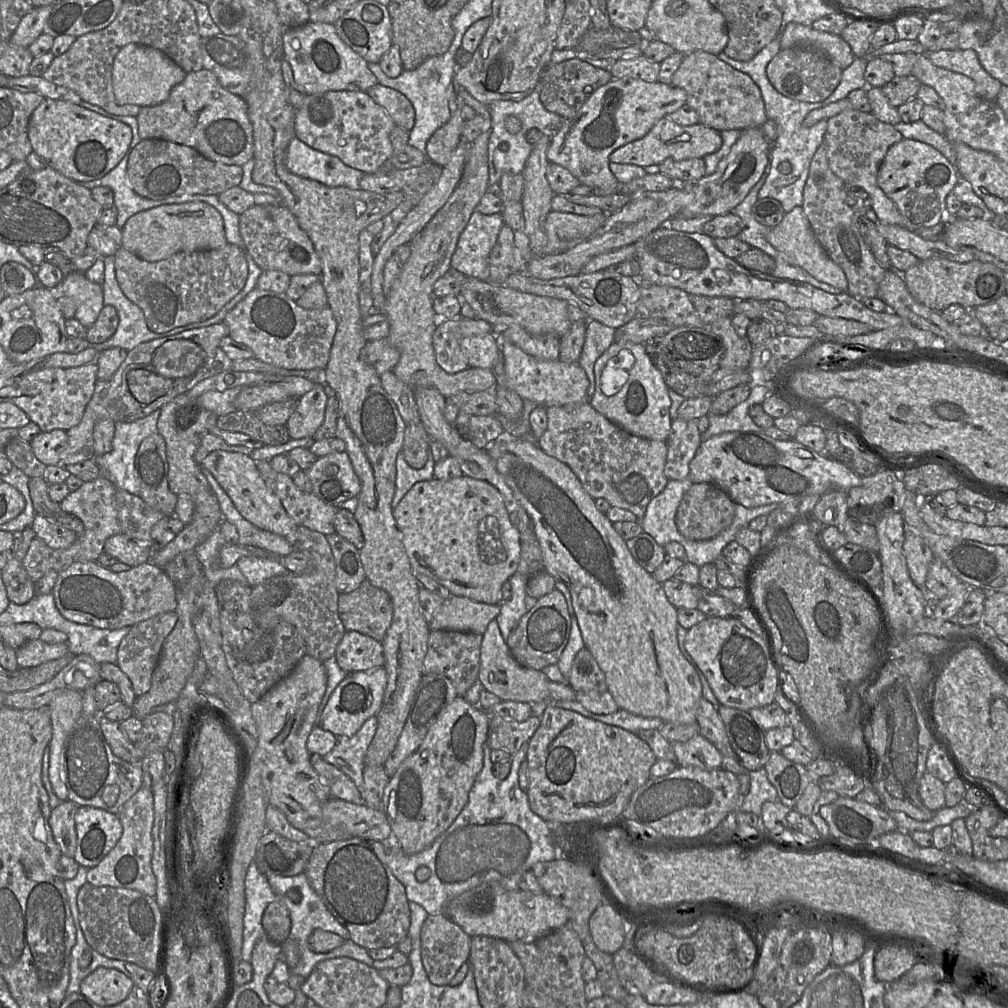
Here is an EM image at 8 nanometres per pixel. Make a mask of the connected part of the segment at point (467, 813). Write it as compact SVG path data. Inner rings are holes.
M486 742L483 749L483 768L469 792L467 804L450 827L429 847L418 853L407 854L393 839L392 832L387 840L381 841L386 843L387 864L393 875L404 885L408 901L418 903L429 915L446 914L447 905L452 899L483 883L497 882L506 890L517 890L522 875L531 870L534 864L561 858L554 844L552 825L531 810L527 792L519 786L518 772L526 758L528 742L511 756L510 773L504 780L499 780L493 774L490 758L492 749ZM421 866L430 870L429 878L423 882L418 881L415 874Z

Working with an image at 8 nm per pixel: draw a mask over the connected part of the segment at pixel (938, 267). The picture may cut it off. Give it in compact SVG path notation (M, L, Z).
M930 258L910 267L903 273L903 278L907 289L918 302L942 312L952 304L974 309L997 300L1006 293L1004 274L991 262L973 260L958 263L945 258Z

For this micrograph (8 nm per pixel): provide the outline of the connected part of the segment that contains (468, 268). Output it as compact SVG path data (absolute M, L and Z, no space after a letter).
M476 209L459 237L451 267L467 277L487 280L489 255L503 225L502 213L485 215Z

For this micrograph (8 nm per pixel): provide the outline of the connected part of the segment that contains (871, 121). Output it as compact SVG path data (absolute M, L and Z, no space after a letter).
M854 108L846 109L827 120L824 135L828 164L832 172L846 185L859 186L864 189L873 202L873 209L881 223L904 226L904 219L895 203L878 186L878 170L889 150L901 141L903 135L892 124L878 120L872 113L864 113Z

